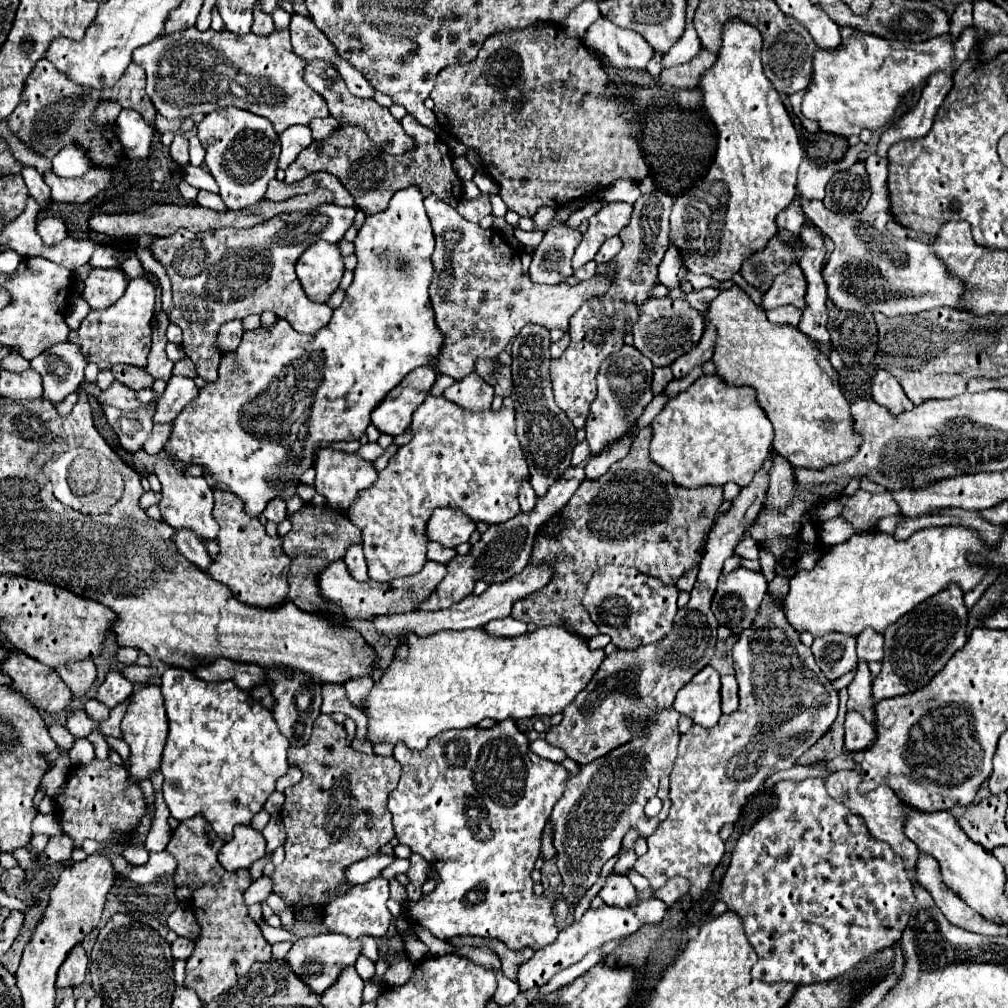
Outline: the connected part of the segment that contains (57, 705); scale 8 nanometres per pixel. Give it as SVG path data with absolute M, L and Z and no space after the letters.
M9 652L3 672L13 678L13 690L21 692L27 700L39 704L43 710L51 714L69 710L73 696L53 668L23 652Z

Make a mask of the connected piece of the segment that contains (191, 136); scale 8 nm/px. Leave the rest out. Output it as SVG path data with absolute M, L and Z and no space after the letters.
M197 127L185 134L189 141L189 163L192 166L199 167L203 164L205 158L205 149L197 137Z

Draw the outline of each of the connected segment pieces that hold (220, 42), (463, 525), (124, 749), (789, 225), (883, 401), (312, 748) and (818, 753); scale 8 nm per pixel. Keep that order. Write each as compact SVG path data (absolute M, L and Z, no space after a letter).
M191 26L137 48L133 62L141 64L147 72L147 94L157 112L169 120L235 106L267 118L275 132L281 134L289 126L329 116L325 98L303 80L305 60L293 54L289 30L273 30L267 36L253 32L239 36L229 30L215 32L211 28L199 32Z
M449 506L437 508L427 524L429 540L435 540L449 548L469 542L469 536L473 532L475 532L475 522L467 514Z
M106 736L106 741L109 747L115 749L121 755L124 761L124 767L128 770L129 768L128 759L130 755L130 750L127 743L122 739L117 739L110 736Z
M799 198L793 200L793 206L789 206L785 212L781 212L781 216L777 216L777 228L779 230L787 230L791 232L793 236L799 236L799 230L801 230L801 202Z
M879 368L875 372L873 384L871 384L871 396L879 406L885 406L893 416L899 416L899 414L915 408L915 404L905 396L903 388L897 384L897 380L893 380L893 376L889 376L889 372L879 370Z
M321 714L315 720L311 740L301 748L289 748L287 762L297 766L303 774L301 782L297 786L291 786L285 790L287 802L281 810L281 822L287 830L285 840L285 860L283 864L275 866L271 880L273 880L273 892L285 898L293 914L301 914L303 908L313 908L317 912L323 912L333 898L345 896L351 886L345 880L345 870L381 850L381 846L389 844L395 836L393 824L391 824L391 812L387 810L387 798L397 788L401 766L393 756L377 756L377 754L363 754L355 752L351 746L347 746L345 728L339 724L333 724L329 714Z
M841 690L839 692L839 700L841 700L841 708L839 708L839 716L837 722L833 724L831 732L827 732L813 748L809 748L809 752L805 752L797 764L815 764L817 760L833 760L835 756L839 756L843 752L843 718L845 718L845 704L847 704L847 692Z

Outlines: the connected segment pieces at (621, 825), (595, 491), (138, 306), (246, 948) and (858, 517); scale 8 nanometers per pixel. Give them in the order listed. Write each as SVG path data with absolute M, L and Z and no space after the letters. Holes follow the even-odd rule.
M673 708L659 710L655 720L647 722L647 736L633 738L629 744L609 752L609 756L579 766L581 770L577 776L569 774L567 788L551 812L551 822L555 826L557 868L563 878L561 894L571 908L575 908L599 880L603 864L619 852L621 840L629 828L637 828L641 836L651 836L657 824L669 814L669 774L681 738L677 720L679 714ZM653 796L663 802L663 808L657 816L649 818L645 814L645 804Z
M641 428L637 440L635 440L633 446L631 446L631 452L629 452L623 460L615 462L615 464L607 470L607 474L601 476L599 480L583 480L583 482L581 482L581 486L577 488L577 492L575 492L573 498L569 500L569 504L563 508L563 514L567 516L567 528L565 528L557 538L547 538L547 536L539 536L539 538L537 538L537 544L535 544L535 548L533 548L531 562L553 562L555 574L553 574L553 580L551 580L543 590L539 590L539 592L535 592L533 596L527 596L525 600L519 600L517 604L513 604L513 612L511 612L513 618L517 618L517 620L521 620L521 622L525 622L525 624L533 622L535 626L563 626L563 624L567 624L567 628L571 630L571 634L589 640L589 638L595 636L599 630L597 630L597 626L589 620L589 614L585 612L585 608L581 608L581 596L583 596L583 592L585 592L587 580L589 580L589 578L593 576L593 572L599 570L603 564L633 564L633 566L639 568L641 572L645 572L645 574L649 574L649 576L657 576L659 580L665 580L665 584L675 584L683 572L687 572L687 570L691 570L691 568L695 566L695 562L701 558L697 550L699 550L699 546L701 546L705 528L711 524L711 520L713 520L713 516L715 516L715 510L717 510L717 508L721 506L721 502L723 502L723 488L721 488L721 486L709 486L709 488L687 490L687 488L677 486L677 484L673 482L673 476L669 476L669 472L665 472L661 466L657 466L657 464L651 462L651 458L649 458L649 442L651 442L651 436L653 436L651 428Z
M135 278L129 282L125 294L117 304L107 310L91 310L79 330L69 334L69 342L81 348L87 362L99 366L99 370L109 370L113 364L145 366L147 354L151 350L151 320L155 316L155 286L145 278Z
M201 816L181 822L179 828L173 830L167 846L167 852L171 852L179 864L173 874L175 884L191 888L191 906L201 926L201 934L195 940L195 950L187 960L185 986L195 990L203 1002L227 992L255 962L271 958L271 944L263 938L261 928L249 918L243 902L243 892L249 888L251 876L247 870L227 874L217 862L221 846L223 840L211 832L209 824L205 824ZM223 874L231 878L223 878Z
M857 490L853 498L847 500L843 508L843 518L853 524L857 530L873 530L877 520L883 516L893 516L899 514L897 502L889 492L883 494L871 494Z

